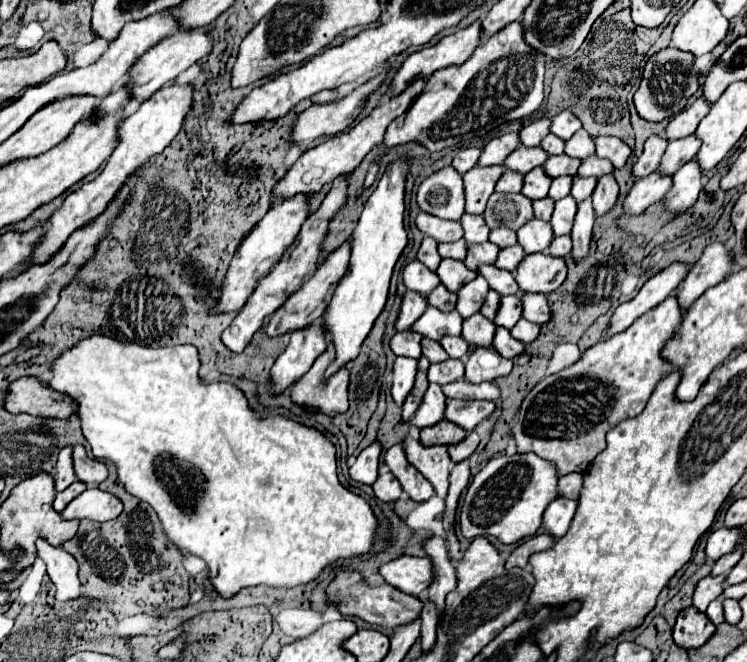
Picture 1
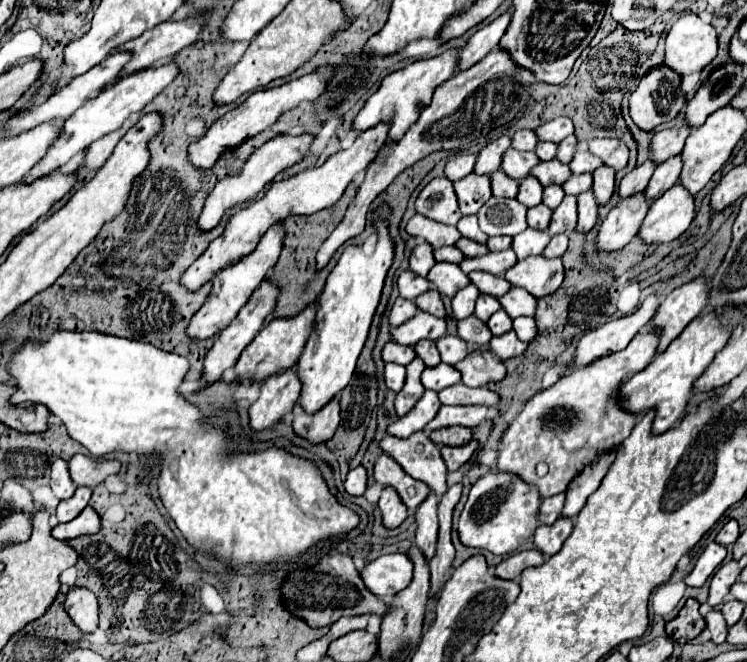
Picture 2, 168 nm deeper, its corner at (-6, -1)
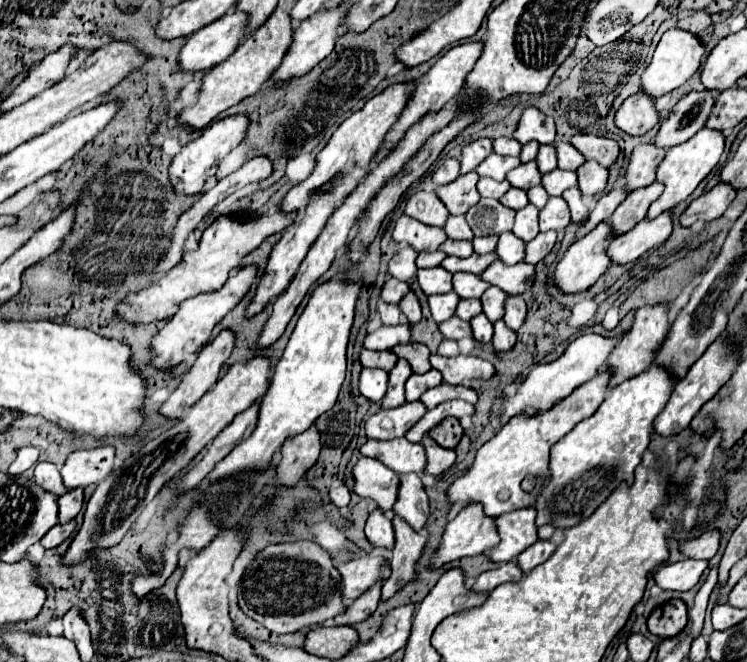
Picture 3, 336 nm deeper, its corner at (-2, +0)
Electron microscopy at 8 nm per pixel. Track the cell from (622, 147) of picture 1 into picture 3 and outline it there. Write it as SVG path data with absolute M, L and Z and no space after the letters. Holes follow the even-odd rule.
M576 134L570 142L586 156L586 160L596 160L604 168L610 168L620 154L616 140L596 134Z

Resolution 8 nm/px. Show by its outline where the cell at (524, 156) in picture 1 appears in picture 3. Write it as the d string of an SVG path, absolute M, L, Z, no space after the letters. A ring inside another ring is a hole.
M492 152L492 154L476 168L476 172L478 172L480 176L490 176L490 178L502 182L502 180L506 178L506 174L508 174L512 168L516 168L516 166L520 166L520 158L496 156L496 154Z

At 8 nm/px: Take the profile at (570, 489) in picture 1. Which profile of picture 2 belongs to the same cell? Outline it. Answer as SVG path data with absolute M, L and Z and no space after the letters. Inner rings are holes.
M564 493L562 495L556 495L556 497L544 499L540 503L540 509L538 509L538 523L552 525L558 519L558 515L560 515L560 511L564 507L564 499L566 499Z

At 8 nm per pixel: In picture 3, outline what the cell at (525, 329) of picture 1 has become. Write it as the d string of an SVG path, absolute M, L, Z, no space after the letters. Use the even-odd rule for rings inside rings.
M510 296L506 302L506 314L504 314L504 322L508 324L510 330L518 332L520 326L526 320L526 304L522 300L522 296Z

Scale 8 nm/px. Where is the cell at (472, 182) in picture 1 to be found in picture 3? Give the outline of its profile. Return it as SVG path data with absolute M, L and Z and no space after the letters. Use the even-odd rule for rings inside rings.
M468 172L464 176L458 176L450 184L438 186L436 194L446 204L450 214L466 214L480 200L480 194L476 192L476 182L476 172Z

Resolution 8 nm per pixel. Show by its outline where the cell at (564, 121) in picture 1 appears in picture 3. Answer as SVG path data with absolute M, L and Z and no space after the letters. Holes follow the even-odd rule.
M526 108L518 122L514 138L522 144L530 140L538 140L540 144L552 144L556 138L556 122L554 118L544 116L536 108Z

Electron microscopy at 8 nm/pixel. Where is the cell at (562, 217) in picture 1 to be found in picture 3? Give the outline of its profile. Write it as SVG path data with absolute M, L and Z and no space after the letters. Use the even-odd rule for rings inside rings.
M550 198L548 204L540 210L540 232L548 230L564 230L570 224L570 212L566 200L560 198Z

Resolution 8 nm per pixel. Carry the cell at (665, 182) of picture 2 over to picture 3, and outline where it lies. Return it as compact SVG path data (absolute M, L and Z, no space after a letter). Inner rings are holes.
M654 182L648 188L638 188L636 192L630 192L628 198L616 208L616 212L608 220L612 224L612 230L616 234L624 234L632 230L632 226L646 216L650 204L660 196L662 190L664 190L664 184Z

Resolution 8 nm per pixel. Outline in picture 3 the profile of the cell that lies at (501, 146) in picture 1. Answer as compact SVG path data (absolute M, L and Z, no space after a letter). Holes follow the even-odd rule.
M480 138L462 150L462 174L468 174L478 168L478 164L492 152L492 140L490 138Z

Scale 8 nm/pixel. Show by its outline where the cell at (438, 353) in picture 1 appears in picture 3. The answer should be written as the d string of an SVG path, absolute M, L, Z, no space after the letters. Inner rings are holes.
M410 342L410 344L404 344L404 346L400 344L398 348L392 348L392 352L398 354L400 358L408 360L410 366L412 366L412 370L418 372L418 374L424 374L424 372L428 372L428 370L432 368L432 366L428 364L430 350L428 350L428 346L424 346L424 344L418 344L418 342Z

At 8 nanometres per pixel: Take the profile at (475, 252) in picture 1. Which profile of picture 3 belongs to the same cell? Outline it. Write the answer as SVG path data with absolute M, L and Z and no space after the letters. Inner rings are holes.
M446 240L440 246L440 250L450 254L450 256L458 256L458 258L468 258L468 256L474 254L472 242L466 242L466 240Z

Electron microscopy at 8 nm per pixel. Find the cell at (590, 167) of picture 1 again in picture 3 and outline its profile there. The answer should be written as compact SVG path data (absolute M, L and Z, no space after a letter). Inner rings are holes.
M556 128L556 138L554 146L558 152L558 168L560 170L576 171L580 168L580 164L584 164L584 156L580 156L580 152L576 152L576 148L572 148L570 140L560 140L558 138L558 128Z

